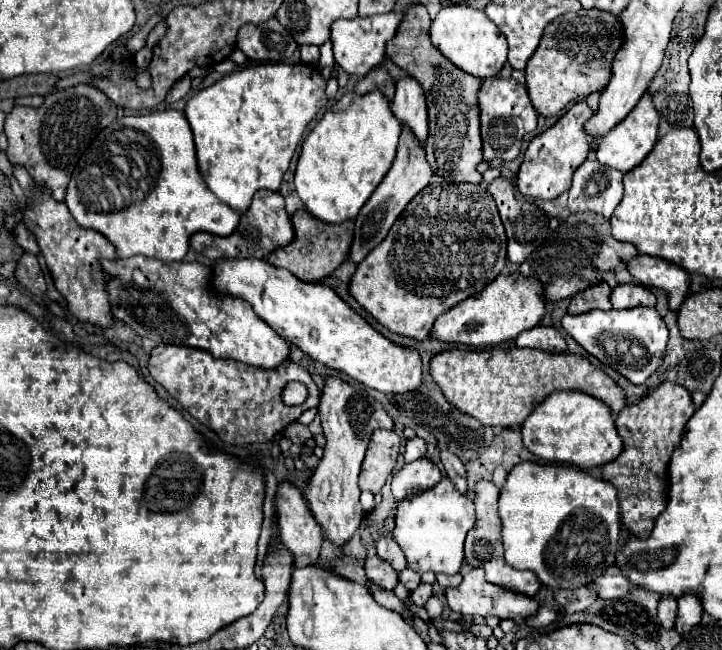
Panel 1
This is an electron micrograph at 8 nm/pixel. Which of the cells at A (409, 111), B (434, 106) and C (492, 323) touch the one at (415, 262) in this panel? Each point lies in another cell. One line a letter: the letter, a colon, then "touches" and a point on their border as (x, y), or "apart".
A: apart
B: touches (456, 182)
C: touches (461, 301)

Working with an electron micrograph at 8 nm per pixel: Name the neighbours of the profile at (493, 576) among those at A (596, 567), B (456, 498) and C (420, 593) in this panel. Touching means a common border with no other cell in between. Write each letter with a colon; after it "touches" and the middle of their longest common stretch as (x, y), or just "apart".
A: touches (503, 547)
B: touches (470, 528)
C: apart

